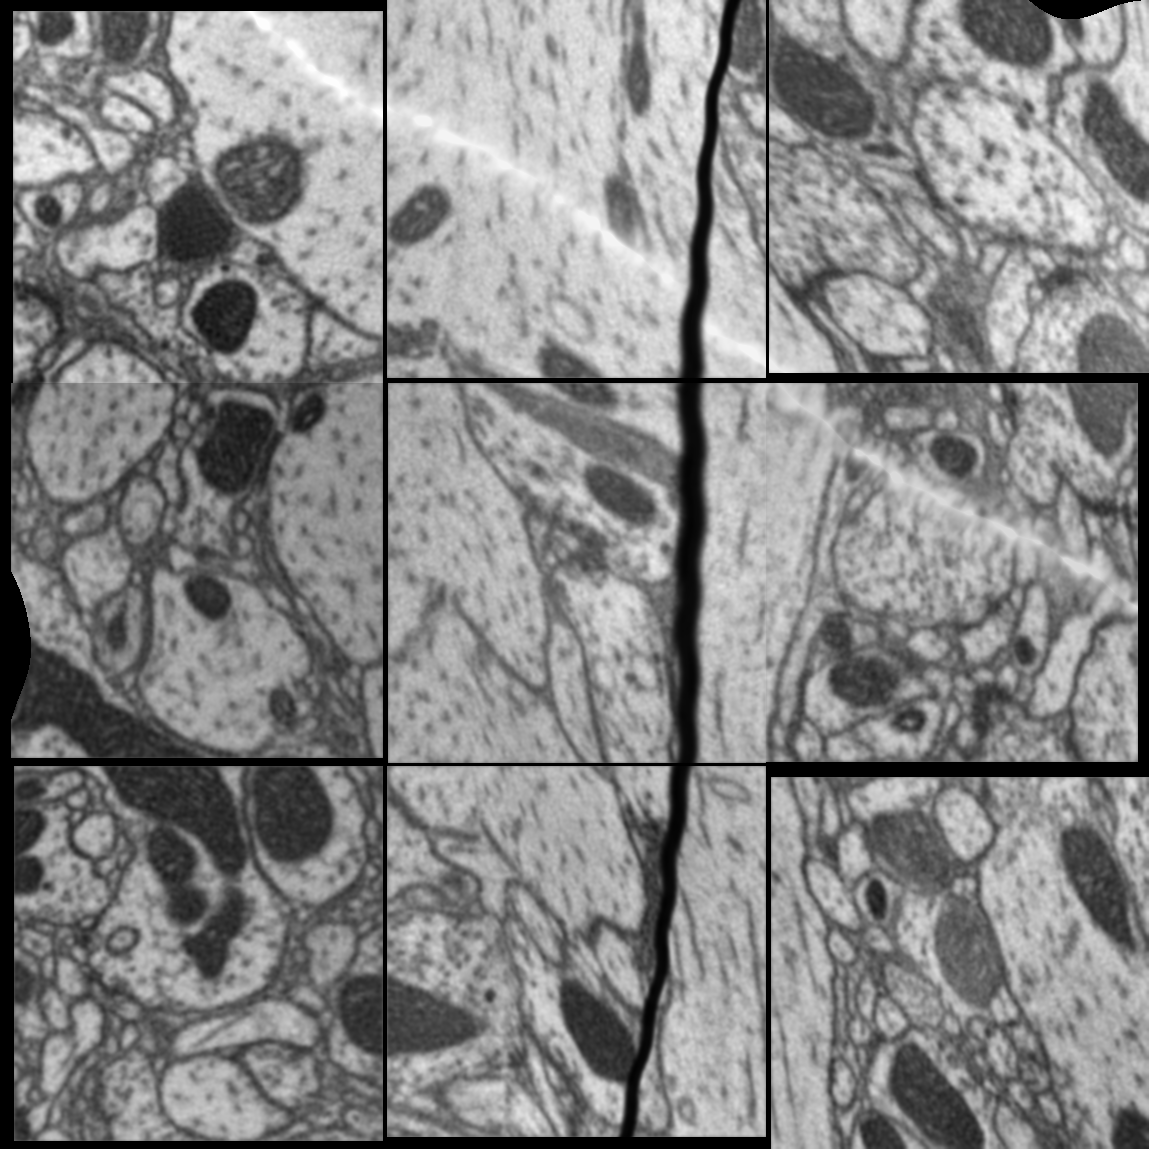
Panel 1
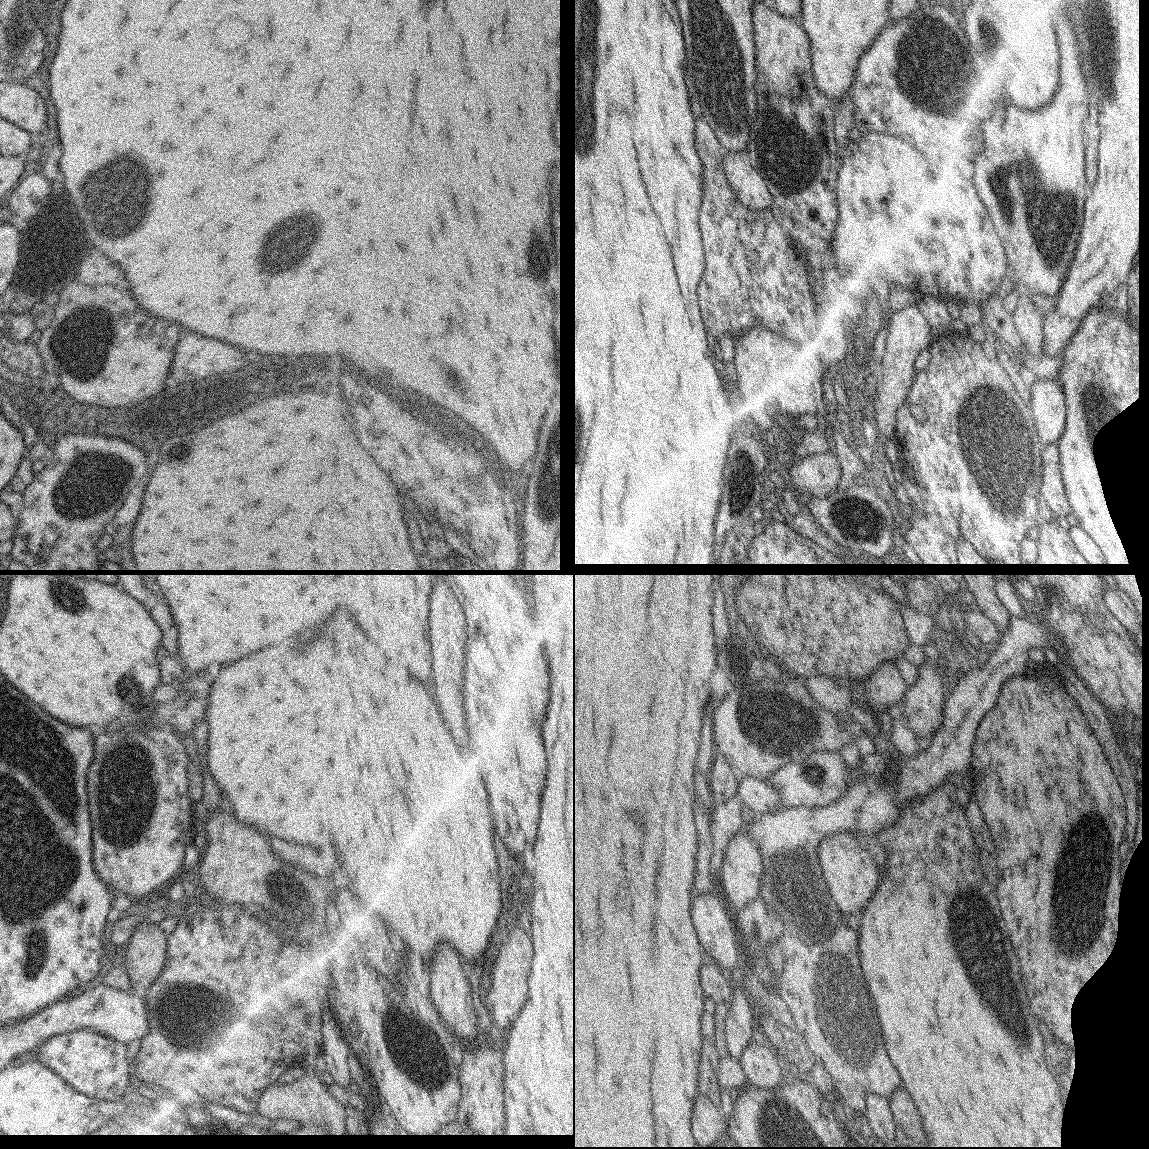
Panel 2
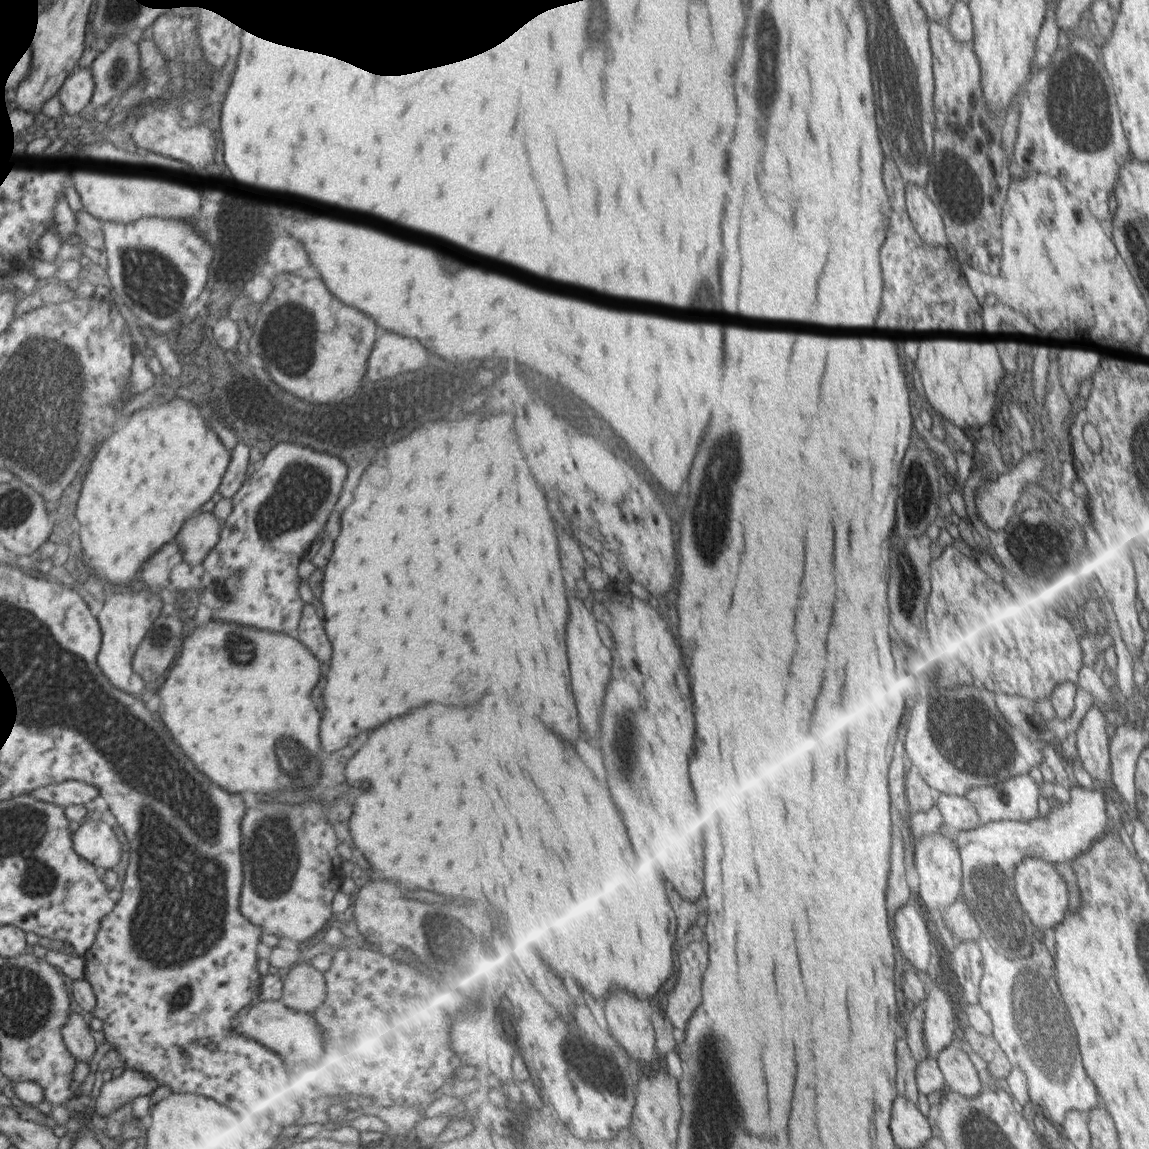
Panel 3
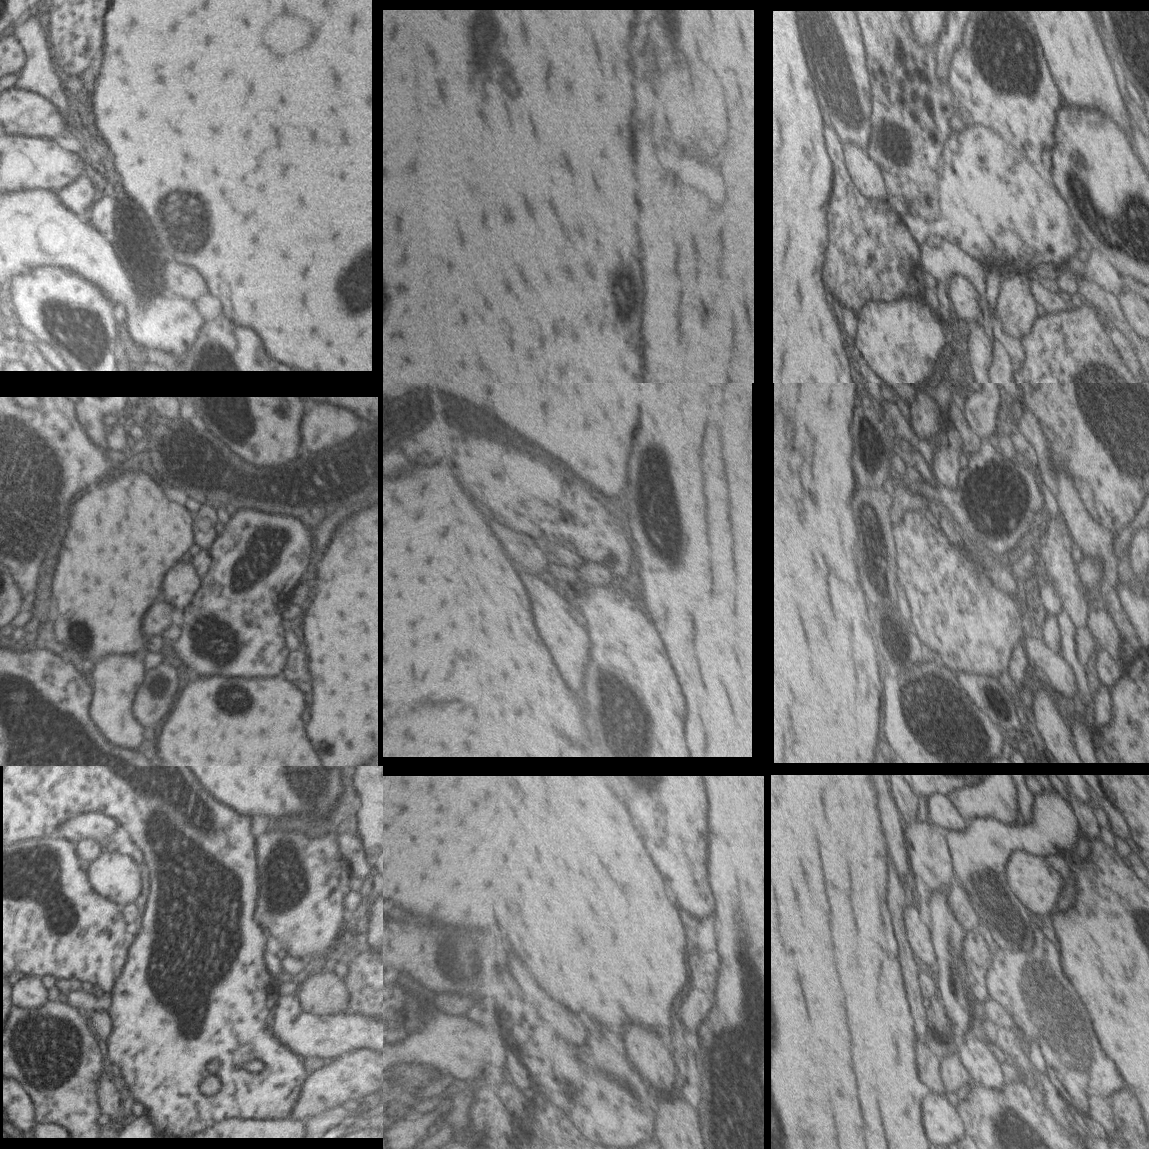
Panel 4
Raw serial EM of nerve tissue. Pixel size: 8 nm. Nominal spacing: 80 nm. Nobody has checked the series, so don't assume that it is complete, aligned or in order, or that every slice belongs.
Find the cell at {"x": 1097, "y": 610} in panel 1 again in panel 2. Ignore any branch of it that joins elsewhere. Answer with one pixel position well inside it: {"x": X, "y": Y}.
{"x": 792, "y": 881}

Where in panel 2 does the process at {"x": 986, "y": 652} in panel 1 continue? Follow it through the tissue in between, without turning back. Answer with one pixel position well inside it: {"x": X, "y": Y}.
{"x": 885, "y": 688}

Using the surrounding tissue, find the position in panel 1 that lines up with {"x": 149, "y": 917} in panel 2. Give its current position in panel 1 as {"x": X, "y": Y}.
{"x": 329, "y": 930}

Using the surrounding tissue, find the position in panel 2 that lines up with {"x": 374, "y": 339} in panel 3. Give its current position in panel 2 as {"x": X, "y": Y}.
{"x": 174, "y": 347}

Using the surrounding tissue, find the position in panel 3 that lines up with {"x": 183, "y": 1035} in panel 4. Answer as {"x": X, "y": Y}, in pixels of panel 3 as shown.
{"x": 161, "y": 1007}

